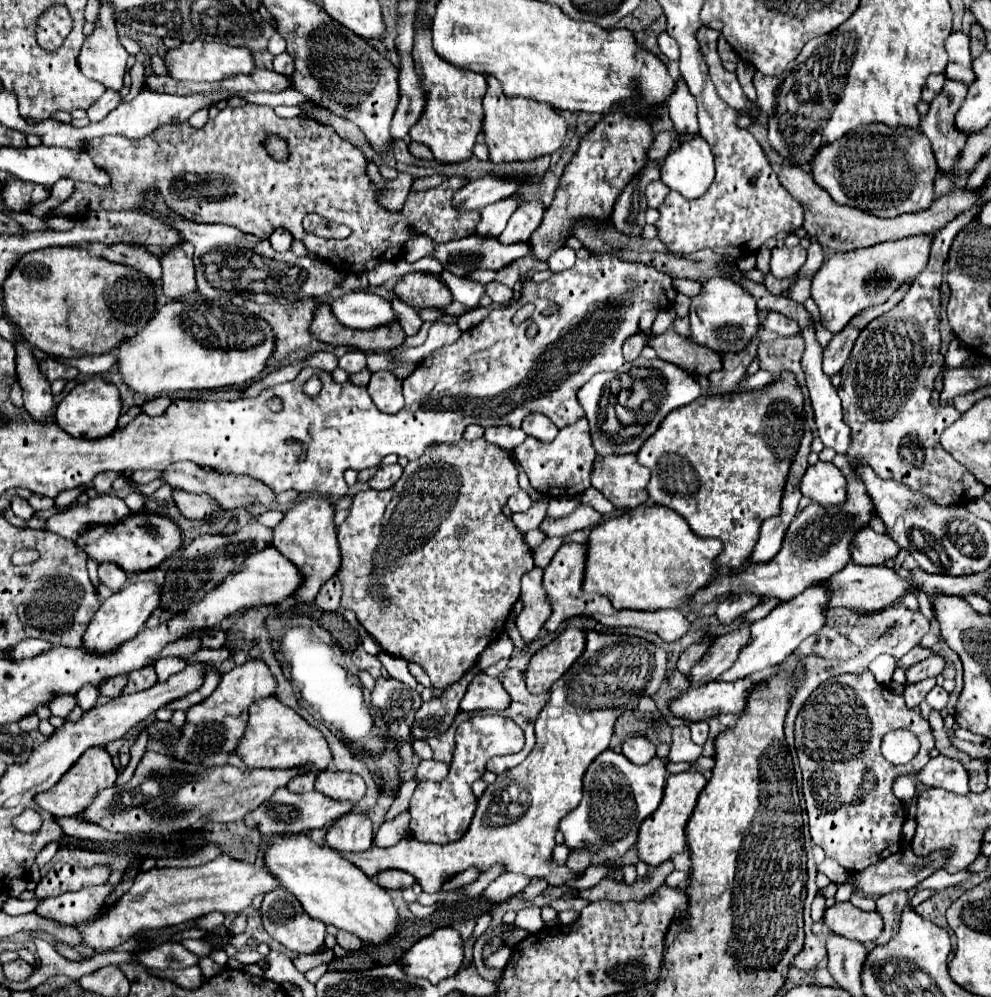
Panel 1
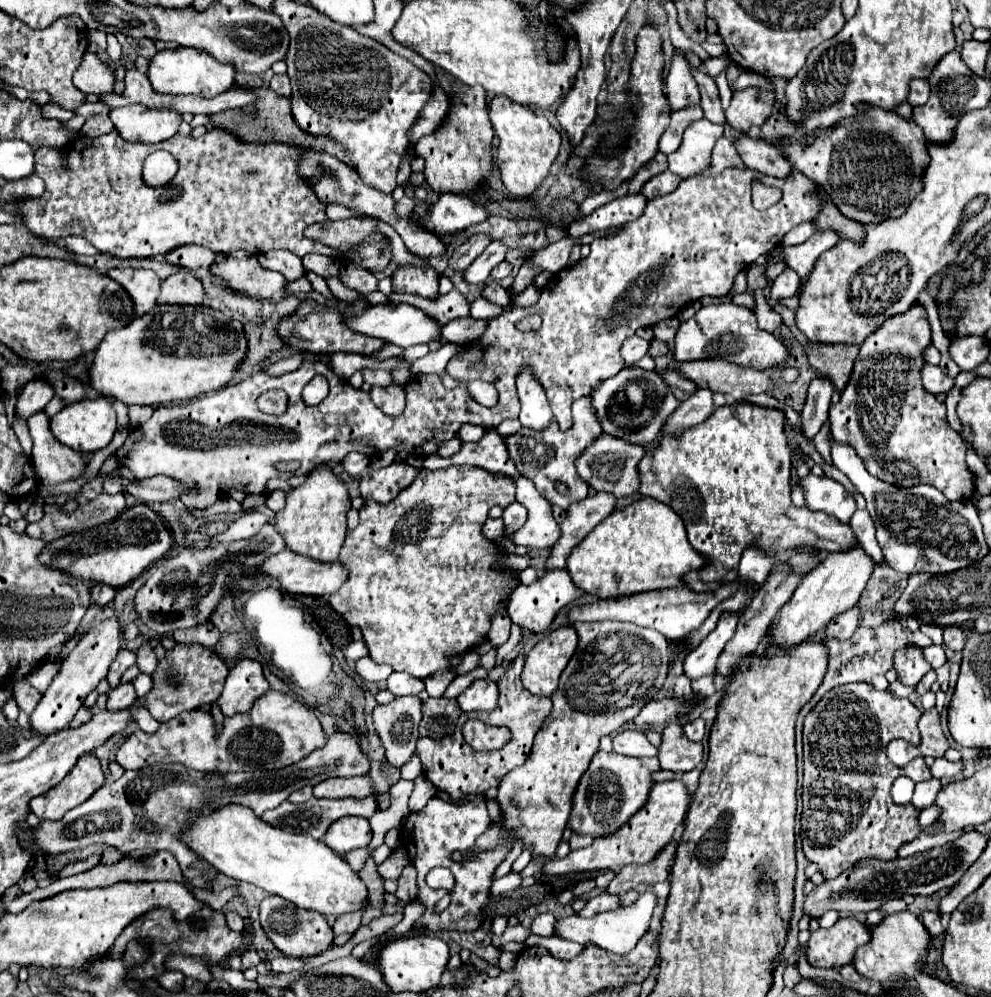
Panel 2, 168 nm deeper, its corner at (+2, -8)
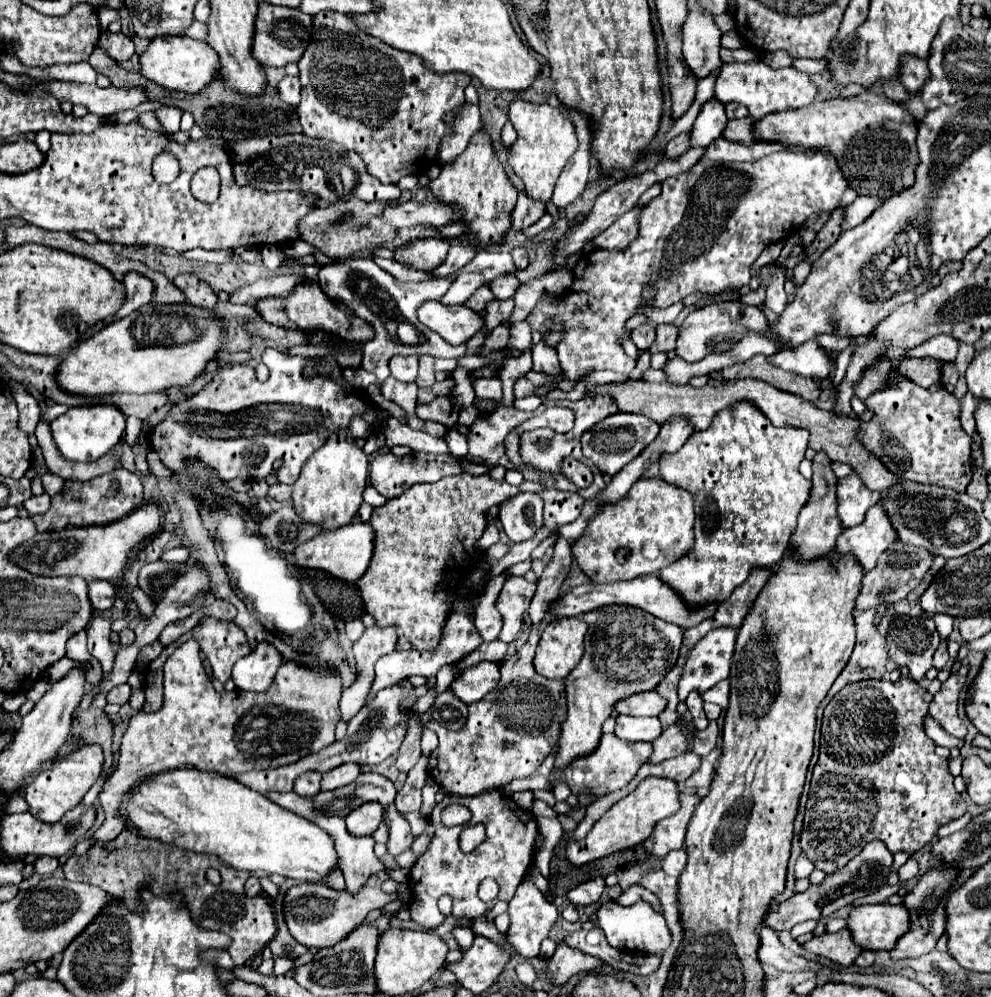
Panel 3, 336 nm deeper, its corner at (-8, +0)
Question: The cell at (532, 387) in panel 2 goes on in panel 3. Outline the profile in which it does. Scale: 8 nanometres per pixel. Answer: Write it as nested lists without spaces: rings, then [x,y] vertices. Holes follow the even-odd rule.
[[[543,340],[533,344],[533,370],[545,372],[545,374],[551,374],[551,376],[557,376],[561,372],[559,358],[555,356],[555,348],[549,346]]]

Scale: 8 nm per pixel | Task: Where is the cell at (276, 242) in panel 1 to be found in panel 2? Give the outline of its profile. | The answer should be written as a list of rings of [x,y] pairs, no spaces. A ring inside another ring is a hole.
[[[273,250],[273,252],[263,252],[259,256],[259,262],[269,268],[269,270],[279,270],[289,282],[305,276],[305,270],[301,266],[301,258],[293,256],[289,250]]]

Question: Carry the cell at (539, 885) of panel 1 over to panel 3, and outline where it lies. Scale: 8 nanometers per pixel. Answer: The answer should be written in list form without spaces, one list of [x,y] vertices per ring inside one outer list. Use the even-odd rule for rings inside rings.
[[[647,776],[631,794],[615,802],[587,832],[583,840],[569,840],[567,842],[567,860],[575,866],[599,860],[619,850],[633,848],[641,844],[645,838],[651,836],[655,824],[665,816],[673,816],[679,810],[679,788],[673,780]]]

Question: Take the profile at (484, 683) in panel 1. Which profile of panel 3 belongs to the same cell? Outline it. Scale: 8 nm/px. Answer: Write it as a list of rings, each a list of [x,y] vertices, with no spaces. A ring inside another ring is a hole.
[[[483,662],[463,670],[449,686],[449,690],[465,704],[481,700],[499,682],[499,666],[495,662]]]

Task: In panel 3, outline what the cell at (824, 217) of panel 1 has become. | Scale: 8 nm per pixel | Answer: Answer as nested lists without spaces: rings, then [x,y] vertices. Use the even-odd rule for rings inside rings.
[[[749,116],[739,118],[739,120],[729,120],[727,128],[723,130],[723,138],[731,140],[731,142],[739,142],[739,144],[755,144],[753,120]]]

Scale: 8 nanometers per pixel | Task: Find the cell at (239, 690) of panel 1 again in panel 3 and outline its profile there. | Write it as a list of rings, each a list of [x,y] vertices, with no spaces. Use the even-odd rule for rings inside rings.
[[[261,642],[251,650],[251,654],[243,656],[235,664],[233,682],[237,688],[251,690],[251,692],[263,692],[273,682],[273,676],[281,662],[283,662],[281,652],[273,644]]]

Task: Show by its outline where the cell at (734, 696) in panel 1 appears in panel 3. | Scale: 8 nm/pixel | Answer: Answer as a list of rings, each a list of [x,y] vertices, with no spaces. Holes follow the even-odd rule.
[[[637,692],[627,700],[619,700],[615,704],[615,712],[629,714],[629,716],[659,716],[667,706],[657,692]]]

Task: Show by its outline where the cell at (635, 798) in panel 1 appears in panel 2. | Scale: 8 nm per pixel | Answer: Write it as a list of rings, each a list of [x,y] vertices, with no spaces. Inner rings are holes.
[[[597,752],[579,780],[567,826],[573,834],[589,834],[593,838],[611,836],[645,806],[645,800],[649,800],[649,792],[655,784],[653,774],[659,770],[661,766],[657,758],[629,758],[615,752]]]

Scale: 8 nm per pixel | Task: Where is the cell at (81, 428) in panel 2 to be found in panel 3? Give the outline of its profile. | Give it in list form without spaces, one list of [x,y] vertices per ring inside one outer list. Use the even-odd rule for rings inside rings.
[[[105,404],[79,406],[79,408],[69,408],[49,426],[63,458],[75,462],[95,462],[97,458],[105,456],[111,448],[115,448],[115,444],[121,440],[125,432],[125,416],[117,406],[105,406]]]

